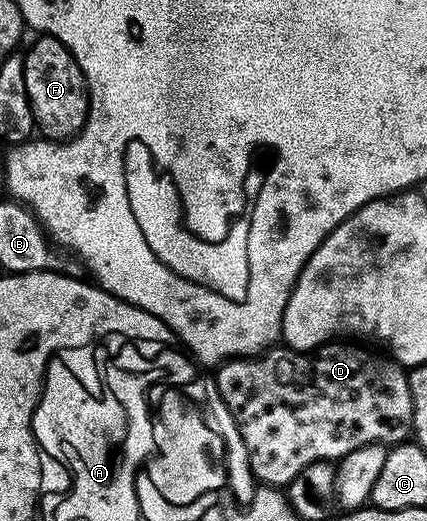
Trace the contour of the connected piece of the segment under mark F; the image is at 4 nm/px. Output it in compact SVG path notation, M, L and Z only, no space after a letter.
M46 35L36 36L36 41L28 47L27 53L22 54L23 66L25 67L25 91L29 95L29 103L33 111L36 130L44 133L46 140L51 143L68 140L83 130L87 121L87 81L79 64L73 59L71 52L55 37Z

